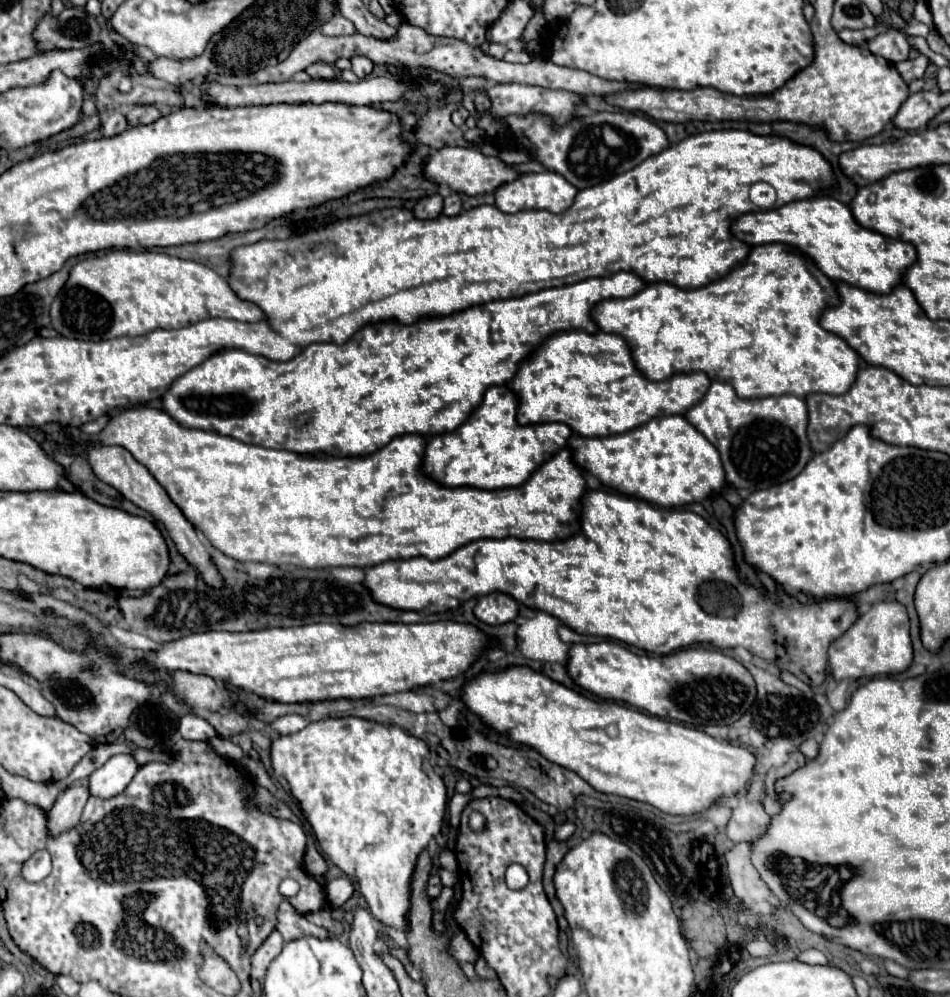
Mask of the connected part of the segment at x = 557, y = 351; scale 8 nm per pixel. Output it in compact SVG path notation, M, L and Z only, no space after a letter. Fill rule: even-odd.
M567 331L549 337L531 357L527 357L511 381L511 389L519 395L517 421L521 425L559 421L569 425L581 437L607 437L631 431L653 419L655 415L685 415L703 395L711 379L703 371L675 373L663 381L647 379L635 365L629 343L615 333L589 335L585 331Z

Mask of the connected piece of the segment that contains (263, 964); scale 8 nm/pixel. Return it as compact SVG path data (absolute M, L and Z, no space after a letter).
M273 931L251 957L251 977L253 979L261 981L265 977L269 963L275 959L275 955L279 955L281 947L283 947L283 937L279 935L279 931Z

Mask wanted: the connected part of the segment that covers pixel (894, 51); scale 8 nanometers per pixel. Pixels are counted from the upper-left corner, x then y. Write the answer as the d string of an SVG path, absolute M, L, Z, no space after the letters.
M889 27L885 33L879 33L875 39L869 41L867 47L871 53L883 55L891 63L905 61L909 57L909 51L911 51L905 33L895 29L895 27Z

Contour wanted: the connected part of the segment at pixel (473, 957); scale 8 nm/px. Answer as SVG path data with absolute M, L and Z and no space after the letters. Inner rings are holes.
M459 931L459 933L451 939L449 951L451 951L451 955L453 955L459 963L465 963L465 961L477 961L477 957L479 957L477 947L467 939L467 935L465 935L463 931Z

